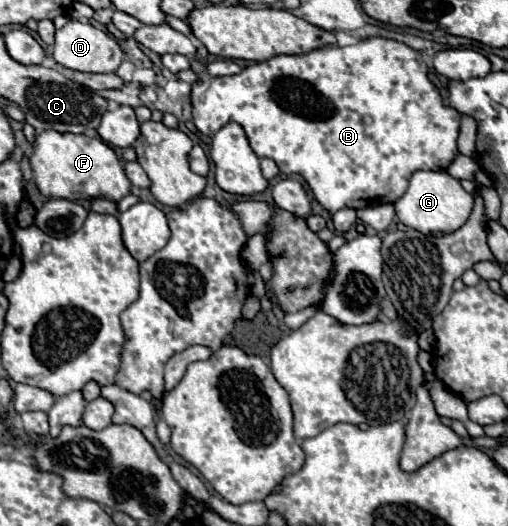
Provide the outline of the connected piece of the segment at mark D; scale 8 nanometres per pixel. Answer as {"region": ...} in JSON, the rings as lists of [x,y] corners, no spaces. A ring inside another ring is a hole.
{"region":[[[69,20],[61,30],[55,32],[53,44],[53,58],[63,64],[65,68],[79,70],[79,72],[115,72],[123,62],[125,54],[117,40],[91,24],[83,24],[79,20]]]}

